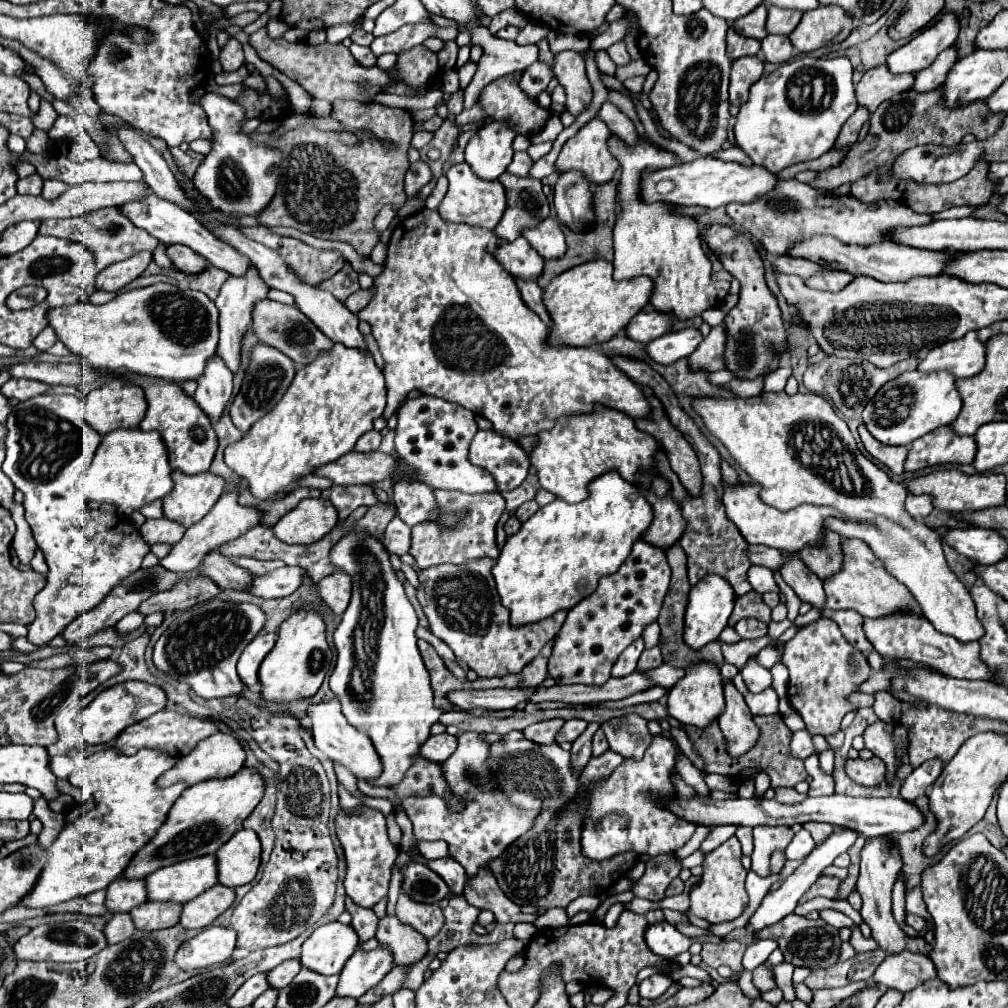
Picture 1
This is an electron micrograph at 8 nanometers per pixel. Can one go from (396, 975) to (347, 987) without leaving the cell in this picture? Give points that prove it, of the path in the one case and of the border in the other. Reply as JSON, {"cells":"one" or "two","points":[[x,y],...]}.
{"cells":"two","points":[[357,1000],[361,998],[361,995],[368,993],[369,989],[375,987],[379,981],[382,981],[383,977],[394,966]]}

